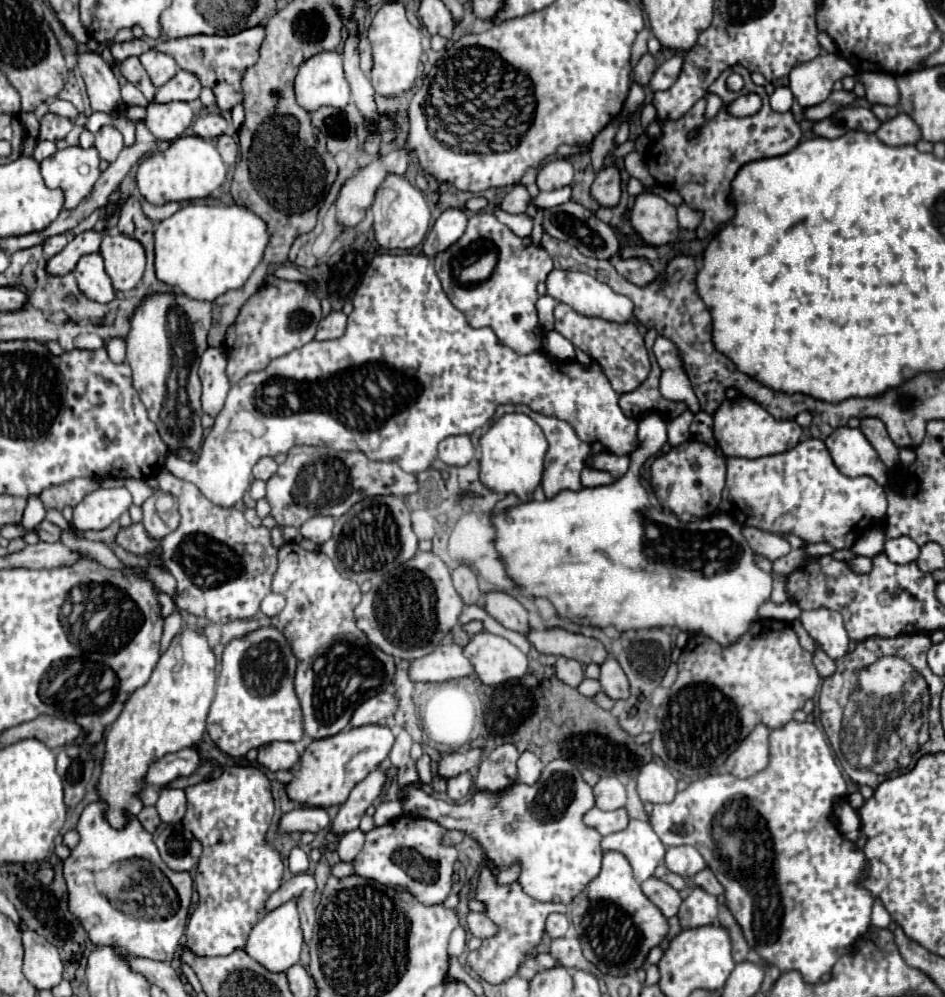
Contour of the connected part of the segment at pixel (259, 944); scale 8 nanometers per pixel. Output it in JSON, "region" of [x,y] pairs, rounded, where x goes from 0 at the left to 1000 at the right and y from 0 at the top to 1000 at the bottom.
{"region":[[[308,902],[299,908],[295,908],[293,912],[285,914],[263,936],[259,954],[274,964],[280,972],[285,974],[304,974],[308,968],[316,966],[319,962],[319,950],[321,950],[321,938],[319,938],[319,930],[316,930],[316,914],[314,914],[314,904]]]}

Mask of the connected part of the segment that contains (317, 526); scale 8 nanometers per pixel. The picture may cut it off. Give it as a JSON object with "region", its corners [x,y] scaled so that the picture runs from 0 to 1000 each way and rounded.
{"region":[[[333,517],[327,523],[323,523],[323,527],[316,531],[319,537],[323,541],[329,541],[335,547],[342,547],[348,539],[350,539],[350,531],[354,527],[352,519],[342,519],[342,517]]]}

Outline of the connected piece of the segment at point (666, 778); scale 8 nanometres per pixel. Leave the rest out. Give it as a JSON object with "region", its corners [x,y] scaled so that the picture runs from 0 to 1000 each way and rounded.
{"region":[[[685,765],[674,779],[674,793],[680,803],[710,805],[716,797],[716,781],[702,765]]]}

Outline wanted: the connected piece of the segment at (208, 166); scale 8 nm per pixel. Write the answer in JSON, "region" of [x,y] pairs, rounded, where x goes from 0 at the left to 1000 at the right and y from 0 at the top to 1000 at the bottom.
{"region":[[[196,135],[181,141],[181,145],[164,155],[158,155],[149,161],[145,170],[145,186],[149,196],[164,206],[172,206],[177,202],[204,202],[223,196],[238,182],[240,168],[234,161],[230,147],[215,137]]]}

